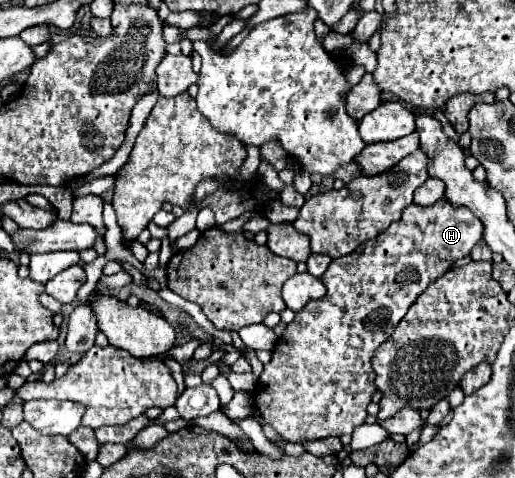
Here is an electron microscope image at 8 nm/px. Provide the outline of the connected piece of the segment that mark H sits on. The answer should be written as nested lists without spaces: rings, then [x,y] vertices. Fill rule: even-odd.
[[[439,200],[429,208],[417,208],[411,204],[403,212],[401,222],[391,224],[381,236],[365,242],[363,250],[357,248],[355,254],[333,260],[321,278],[327,288],[327,296],[309,302],[295,314],[295,320],[287,324],[287,330],[275,346],[271,362],[265,364],[265,370],[259,376],[253,398],[261,424],[269,424],[275,434],[287,442],[343,436],[361,426],[367,416],[371,396],[377,392],[375,372],[371,368],[375,348],[393,334],[409,306],[429,286],[429,282],[443,276],[455,260],[471,252],[471,248],[481,240],[481,232],[481,222],[467,208],[453,208],[447,200]]]

